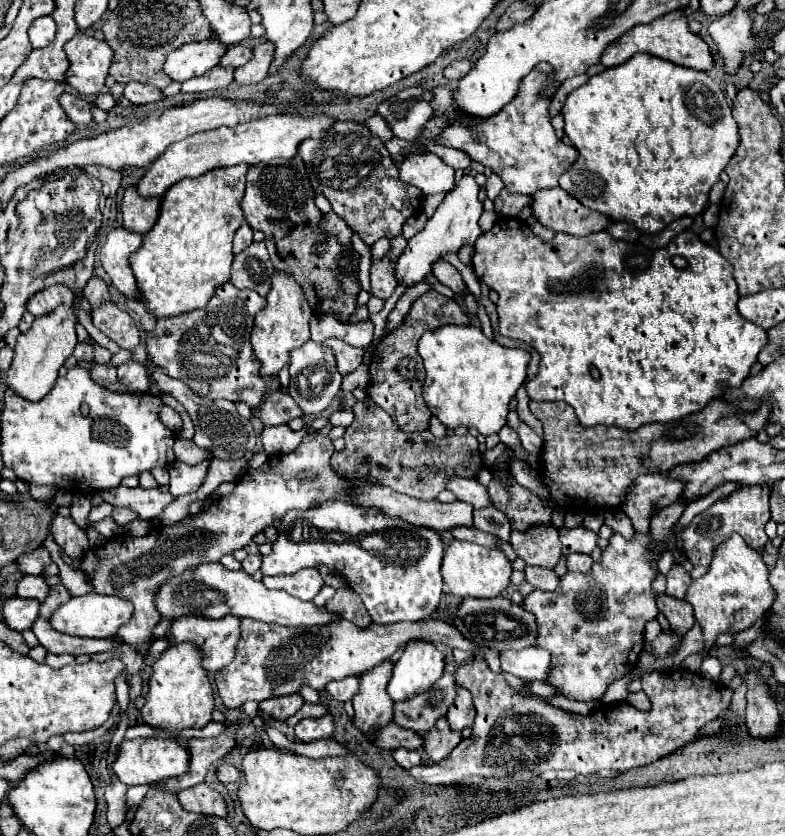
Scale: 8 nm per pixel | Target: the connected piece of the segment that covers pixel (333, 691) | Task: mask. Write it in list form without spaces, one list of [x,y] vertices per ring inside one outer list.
[[[346,677],[344,681],[332,681],[326,685],[326,693],[340,701],[340,703],[346,703],[350,701],[358,691],[358,677]]]

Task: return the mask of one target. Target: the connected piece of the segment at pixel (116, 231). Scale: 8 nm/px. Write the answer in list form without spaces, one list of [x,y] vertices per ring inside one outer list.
[[[114,227],[108,233],[108,239],[104,247],[100,249],[100,261],[106,273],[112,279],[112,285],[128,299],[134,299],[138,295],[136,279],[132,275],[128,257],[140,249],[142,245],[142,235],[128,231],[124,227]]]

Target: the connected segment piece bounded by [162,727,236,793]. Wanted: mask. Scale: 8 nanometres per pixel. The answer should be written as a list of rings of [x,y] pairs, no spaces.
[[[228,727],[226,733],[222,733],[220,737],[212,737],[212,739],[192,737],[192,739],[188,739],[186,741],[186,747],[190,753],[188,773],[184,773],[180,777],[166,779],[162,783],[162,789],[170,791],[170,793],[180,793],[182,789],[188,789],[188,787],[202,783],[206,777],[206,771],[214,763],[222,761],[234,745],[236,745],[236,729],[234,727]]]

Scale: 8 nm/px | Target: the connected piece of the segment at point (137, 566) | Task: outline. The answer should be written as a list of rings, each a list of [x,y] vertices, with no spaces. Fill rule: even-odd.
[[[308,429],[296,451],[274,455],[260,469],[248,469],[232,495],[220,497],[220,503],[212,503],[202,513],[190,515],[176,525],[154,529],[144,537],[126,533],[110,539],[104,547],[88,549],[82,557],[82,571],[88,575],[96,593],[118,595],[134,605],[132,619],[118,629],[124,643],[138,647],[144,657],[148,655],[146,649],[150,647],[152,629],[160,623],[160,613],[152,609],[152,597],[156,597],[156,589],[160,589],[168,577],[204,561],[220,561],[222,555],[246,547],[256,533],[264,531],[266,525],[272,525],[290,509],[316,507],[324,501],[334,501],[340,493],[348,493],[356,483],[342,481],[342,477],[332,473],[328,465],[332,453],[334,447],[330,437],[320,435],[316,429]]]

